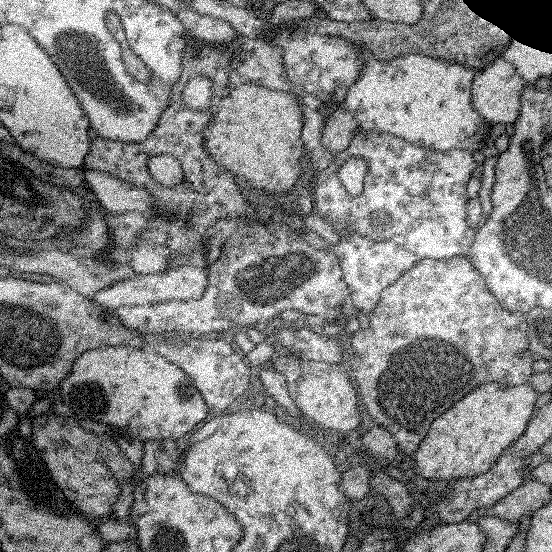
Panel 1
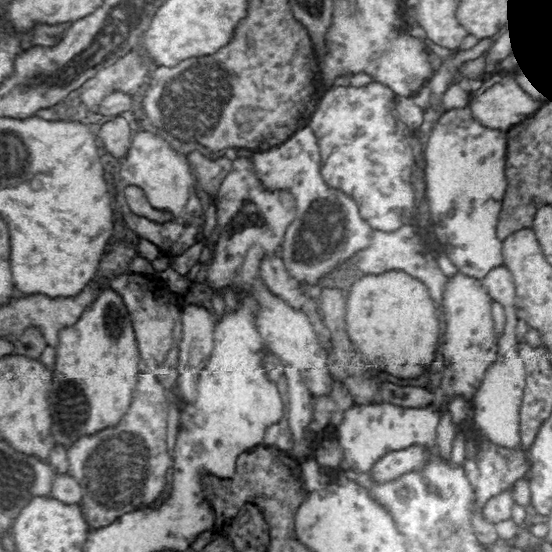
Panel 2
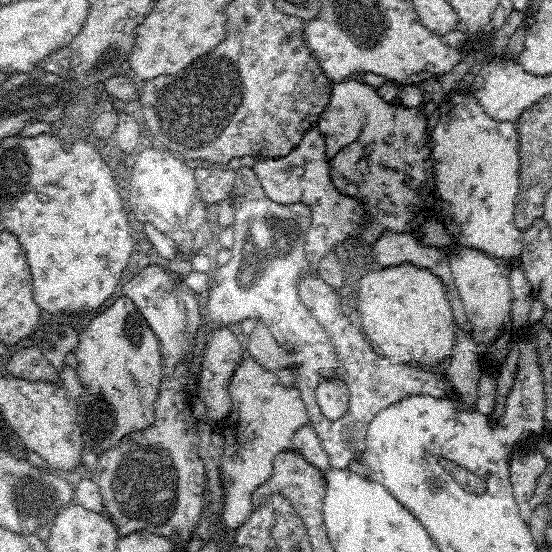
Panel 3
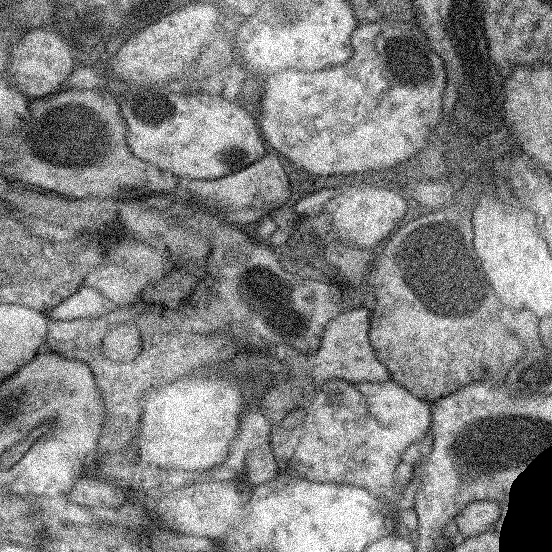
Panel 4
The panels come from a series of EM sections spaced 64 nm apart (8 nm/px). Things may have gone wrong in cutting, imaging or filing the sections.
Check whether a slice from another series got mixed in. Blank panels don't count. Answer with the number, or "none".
none

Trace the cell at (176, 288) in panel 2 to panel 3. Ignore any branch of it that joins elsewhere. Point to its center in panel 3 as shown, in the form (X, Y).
(197, 283)

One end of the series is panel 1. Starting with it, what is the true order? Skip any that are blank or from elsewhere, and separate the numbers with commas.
1, 4, 3, 2

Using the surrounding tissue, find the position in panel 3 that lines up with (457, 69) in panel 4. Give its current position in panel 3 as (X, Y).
(1, 126)

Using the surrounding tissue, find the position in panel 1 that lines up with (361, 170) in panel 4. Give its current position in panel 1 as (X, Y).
(302, 435)

